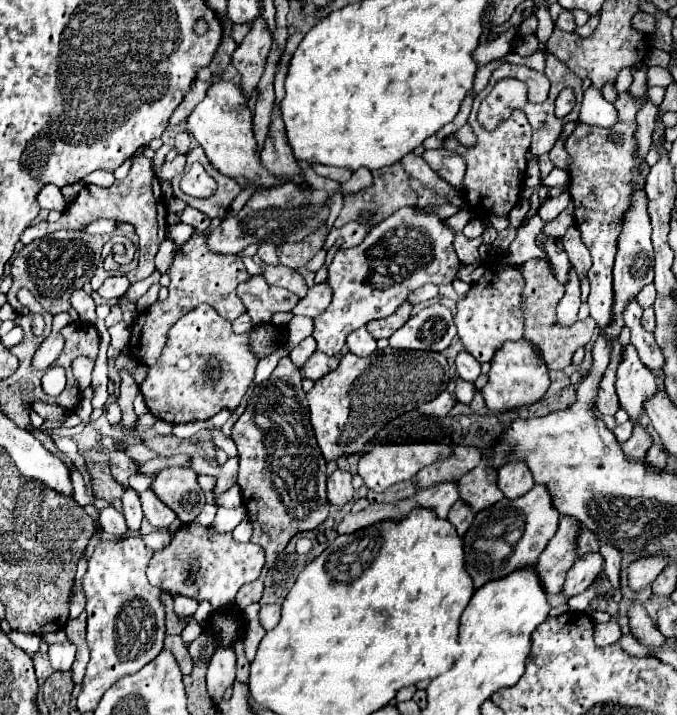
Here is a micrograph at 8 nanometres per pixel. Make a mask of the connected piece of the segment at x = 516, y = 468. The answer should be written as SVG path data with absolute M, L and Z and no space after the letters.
M507 462L503 468L499 468L497 486L505 498L513 500L527 494L535 486L535 482L529 468L523 462Z

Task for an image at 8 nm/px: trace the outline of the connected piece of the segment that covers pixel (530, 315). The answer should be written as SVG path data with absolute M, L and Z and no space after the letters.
M527 260L521 264L521 274L525 278L523 288L523 308L525 308L525 340L535 344L535 350L541 354L549 370L563 370L571 364L571 358L577 348L583 348L595 330L595 320L577 320L573 326L561 326L557 320L557 304L565 294L563 284L551 276L545 260Z

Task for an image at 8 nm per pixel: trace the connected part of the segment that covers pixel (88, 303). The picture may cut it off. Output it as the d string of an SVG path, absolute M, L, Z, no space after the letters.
M83 289L75 290L73 300L70 298L71 306L77 310L80 321L87 324L95 324L97 316L95 314L95 302Z

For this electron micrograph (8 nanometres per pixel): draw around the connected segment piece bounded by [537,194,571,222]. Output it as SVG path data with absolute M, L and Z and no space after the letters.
M561 194L561 196L557 196L557 198L549 198L541 208L539 208L539 216L545 220L545 222L549 222L551 218L555 220L557 216L559 216L559 212L563 212L565 208L567 208L567 204L569 204L569 194Z

